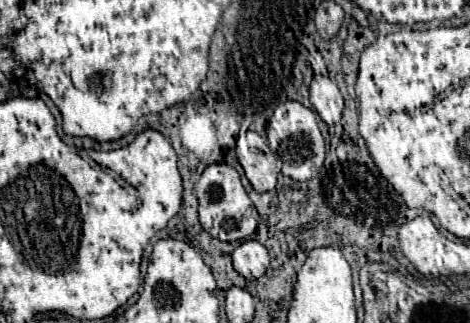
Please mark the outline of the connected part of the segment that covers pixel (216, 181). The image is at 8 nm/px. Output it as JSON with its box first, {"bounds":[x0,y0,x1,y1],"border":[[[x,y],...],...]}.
{"bounds":[195,163,257,241],"border":[[[225,163],[209,165],[201,179],[195,183],[195,195],[199,199],[199,221],[203,229],[221,241],[239,241],[245,237],[251,237],[257,229],[257,209],[253,207],[247,191],[241,185],[239,173]]]}

